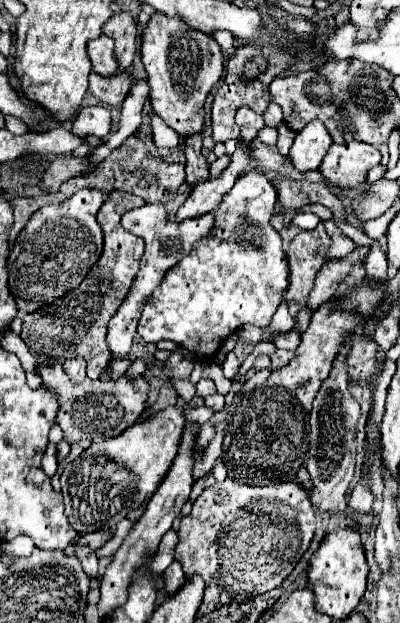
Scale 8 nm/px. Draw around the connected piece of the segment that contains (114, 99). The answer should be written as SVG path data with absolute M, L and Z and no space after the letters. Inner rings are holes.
M96 72L90 74L90 92L108 106L118 106L124 102L132 86L132 76L122 72L118 76L98 76Z

